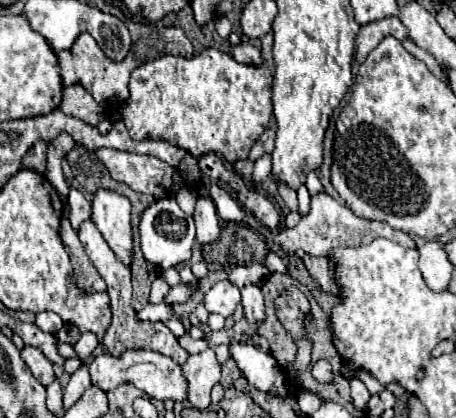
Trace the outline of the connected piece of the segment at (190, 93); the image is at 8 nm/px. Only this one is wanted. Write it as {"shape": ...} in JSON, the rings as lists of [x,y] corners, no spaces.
{"shape":[[[273,32],[262,37],[261,53],[264,61],[260,67],[239,63],[218,49],[206,49],[192,59],[162,55],[150,63],[140,65],[130,75],[130,97],[122,105],[122,121],[126,123],[130,137],[134,141],[142,141],[146,137],[164,139],[194,157],[216,153],[228,163],[246,159],[252,145],[266,131],[272,119],[270,91],[274,79],[273,41]]]}

